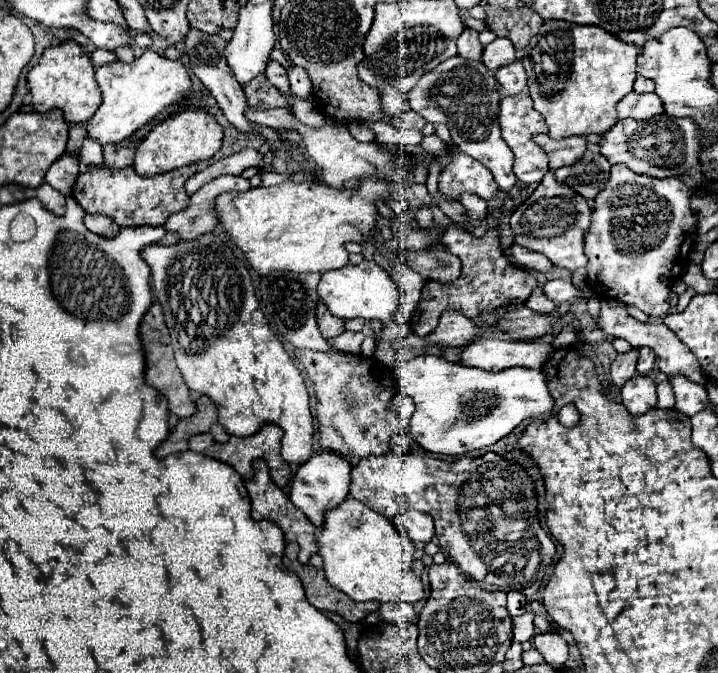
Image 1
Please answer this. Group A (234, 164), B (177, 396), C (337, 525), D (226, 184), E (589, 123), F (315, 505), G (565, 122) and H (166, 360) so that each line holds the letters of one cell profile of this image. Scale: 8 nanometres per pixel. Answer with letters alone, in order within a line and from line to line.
A
B H
C
D
E G
F

